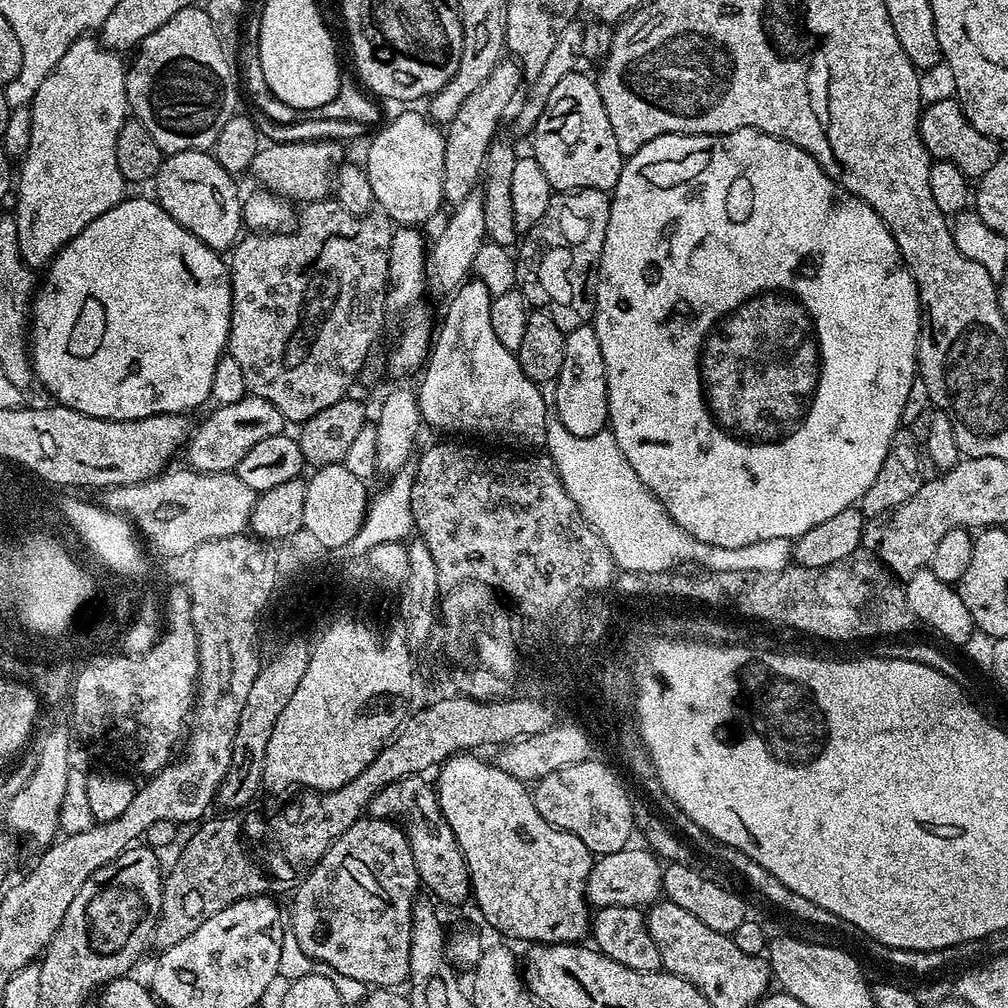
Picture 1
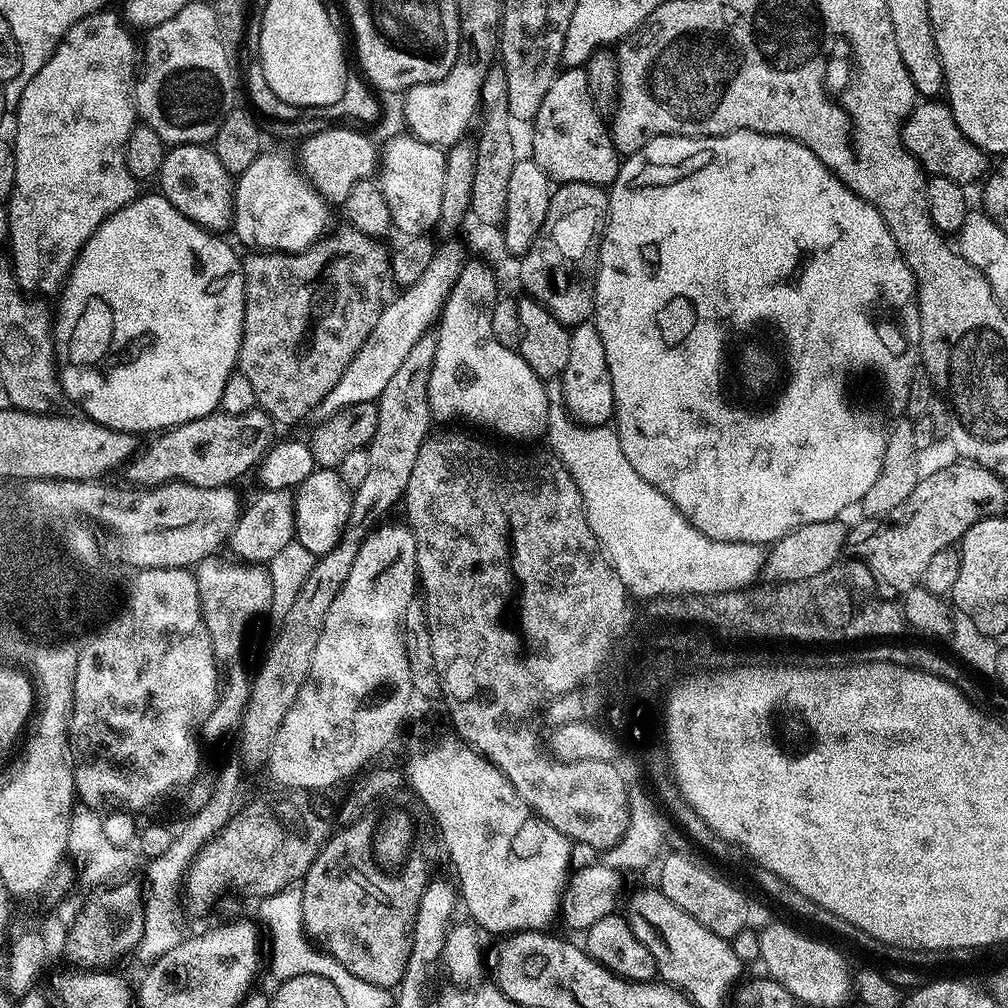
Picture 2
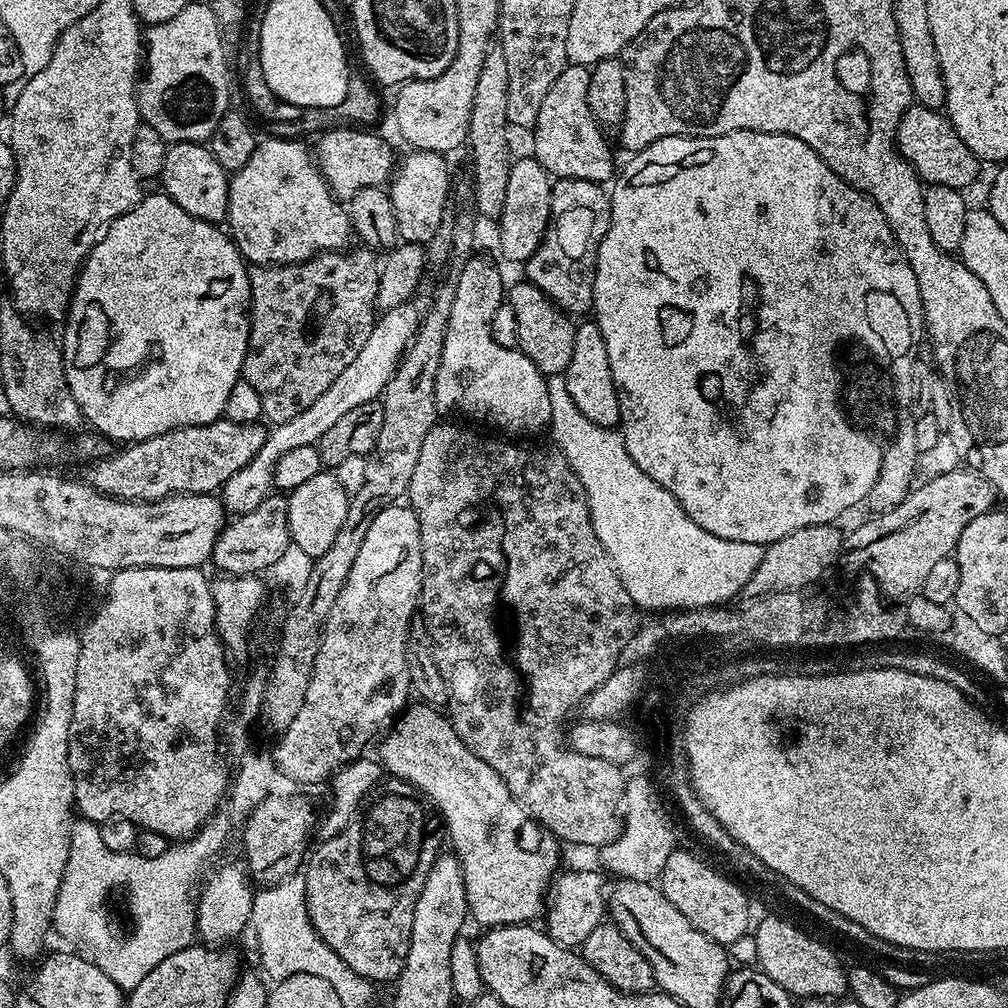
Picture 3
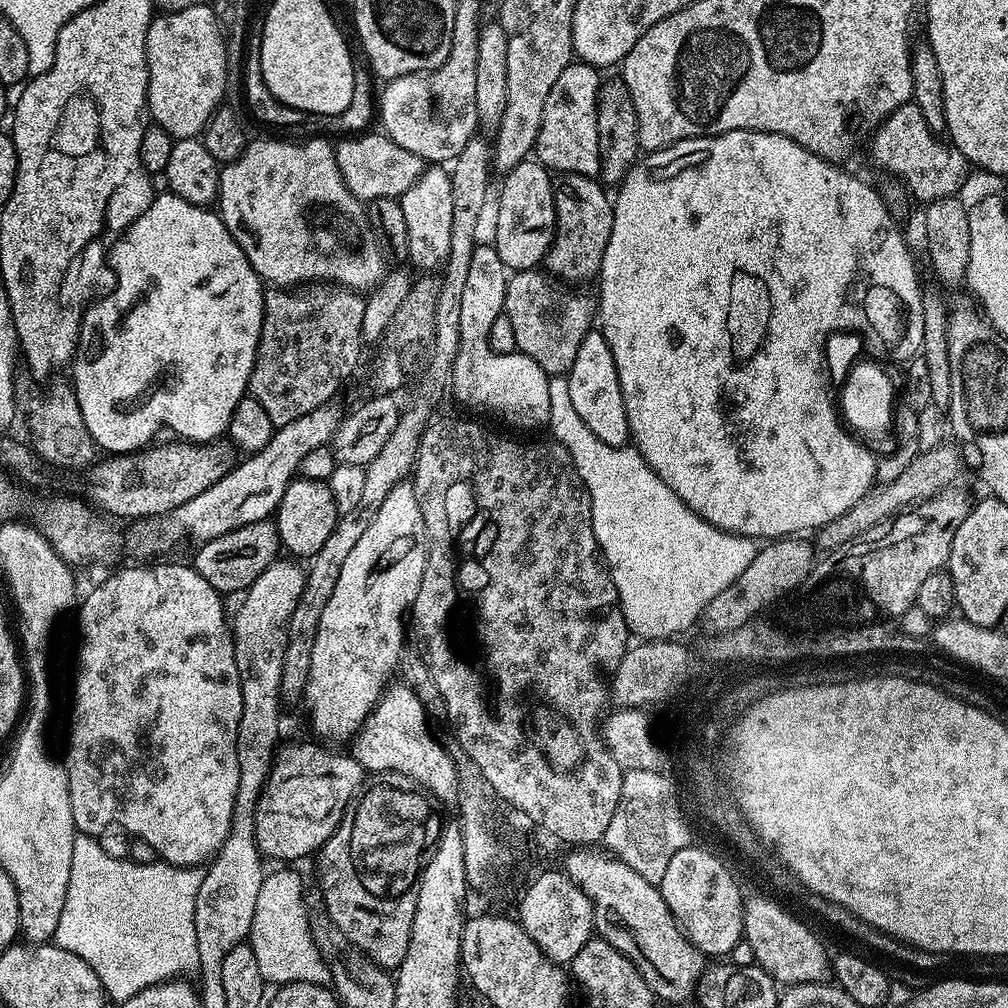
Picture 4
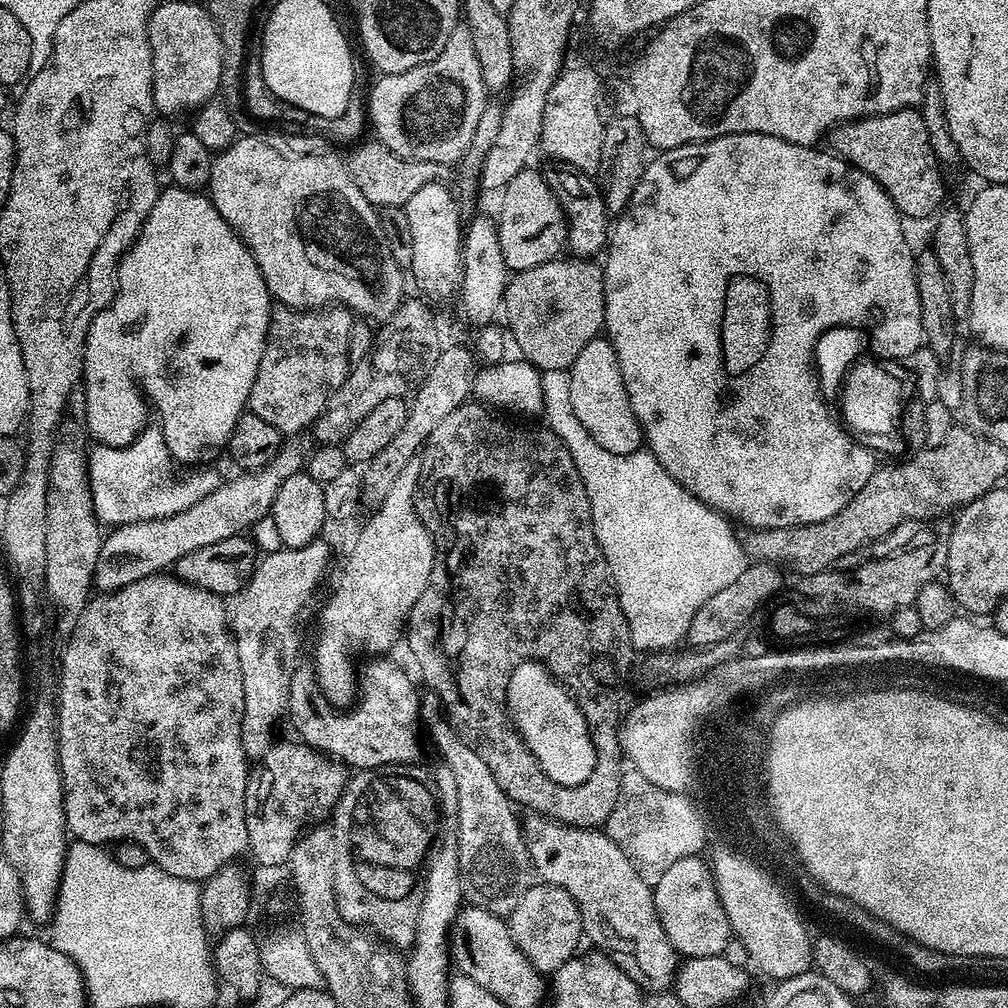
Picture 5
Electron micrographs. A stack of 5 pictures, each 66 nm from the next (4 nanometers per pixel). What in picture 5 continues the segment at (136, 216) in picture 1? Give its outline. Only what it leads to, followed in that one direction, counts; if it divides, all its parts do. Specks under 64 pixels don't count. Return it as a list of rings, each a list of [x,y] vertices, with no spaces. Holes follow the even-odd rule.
[[[168,186],[159,193],[157,198],[157,202],[154,204],[153,209],[150,210],[149,216],[145,220],[145,224],[141,226],[140,235],[133,242],[131,248],[124,253],[124,256],[119,260],[118,273],[115,276],[115,295],[108,305],[105,306],[104,309],[101,310],[100,313],[97,314],[95,318],[90,322],[89,332],[86,334],[85,338],[85,348],[83,350],[83,366],[84,366],[84,374],[82,377],[82,392],[84,388],[84,420],[88,423],[88,428],[86,427],[86,432],[89,437],[92,436],[96,439],[96,442],[99,442],[105,448],[124,448],[127,444],[133,444],[137,438],[138,433],[146,427],[149,423],[150,417],[147,416],[144,412],[136,412],[132,416],[132,428],[128,428],[124,432],[124,436],[116,436],[116,380],[133,380],[134,383],[140,384],[140,388],[145,392],[146,395],[152,399],[152,404],[156,407],[156,412],[160,417],[158,417],[158,422],[164,430],[164,441],[166,442],[166,446],[168,447],[168,452],[172,454],[172,459],[175,461],[177,465],[180,464],[198,464],[194,466],[204,466],[207,460],[212,460],[215,458],[219,452],[223,453],[228,446],[228,439],[234,434],[234,426],[238,422],[238,418],[241,414],[245,412],[248,408],[248,399],[250,398],[250,390],[254,386],[254,378],[258,374],[258,362],[262,362],[262,350],[266,346],[266,338],[268,337],[268,327],[270,326],[270,322],[272,321],[272,309],[274,307],[274,301],[272,299],[272,295],[268,292],[268,287],[266,286],[266,282],[262,278],[262,274],[260,273],[260,267],[254,262],[254,258],[252,257],[251,250],[243,244],[240,240],[240,235],[238,235],[233,228],[228,225],[226,222],[226,218],[222,218],[222,214],[218,212],[216,207],[212,204],[211,199],[207,195],[201,194],[199,191],[190,189],[190,188],[177,188],[175,186]]]

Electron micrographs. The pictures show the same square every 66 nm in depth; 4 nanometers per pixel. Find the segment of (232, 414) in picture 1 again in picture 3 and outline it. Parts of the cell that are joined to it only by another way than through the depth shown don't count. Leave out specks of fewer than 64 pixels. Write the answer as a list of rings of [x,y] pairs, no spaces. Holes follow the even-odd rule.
[[[223,418],[214,423],[199,424],[198,427],[174,428],[168,432],[156,435],[127,445],[122,452],[109,455],[98,460],[93,468],[88,482],[106,496],[119,500],[134,500],[148,503],[160,500],[168,495],[198,493],[209,495],[223,489],[226,481],[246,466],[256,456],[258,450],[265,444],[267,429],[261,423],[236,423]]]

